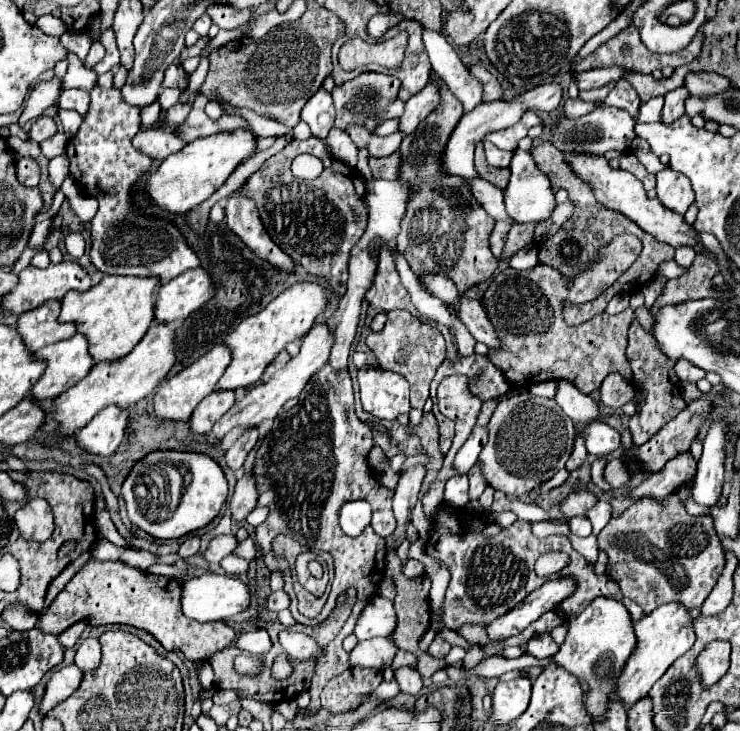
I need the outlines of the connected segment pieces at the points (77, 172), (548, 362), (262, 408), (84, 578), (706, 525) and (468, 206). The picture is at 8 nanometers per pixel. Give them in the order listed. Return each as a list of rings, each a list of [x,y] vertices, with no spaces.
[[[96,85],[90,91],[90,97],[88,117],[82,121],[78,135],[70,139],[66,149],[70,175],[100,203],[100,209],[88,227],[92,237],[90,261],[104,275],[156,277],[160,279],[160,285],[164,285],[180,273],[196,269],[200,259],[172,223],[140,215],[130,201],[132,185],[150,171],[152,165],[148,155],[132,149],[132,137],[140,131],[140,109],[128,105],[122,99],[122,93],[114,87],[102,89]]]
[[[536,265],[528,271],[506,267],[490,283],[482,305],[492,325],[496,325],[500,341],[504,341],[504,349],[496,353],[490,351],[488,357],[502,373],[506,373],[510,385],[568,379],[582,393],[590,395],[612,371],[620,373],[626,381],[632,381],[632,371],[626,359],[628,327],[635,318],[631,307],[614,317],[600,313],[578,327],[568,327],[564,323],[562,303],[568,299],[568,289],[582,287],[582,281],[582,277],[568,279],[548,265]]]
[[[324,323],[320,325],[314,325],[310,329],[310,333],[304,337],[302,345],[300,345],[300,353],[296,357],[290,359],[290,363],[280,369],[278,373],[274,373],[266,383],[258,383],[254,385],[242,399],[238,399],[232,409],[228,409],[228,413],[222,415],[222,419],[212,427],[212,431],[206,435],[206,441],[208,445],[218,445],[224,435],[228,431],[232,431],[234,427],[242,427],[242,429],[254,429],[254,427],[260,427],[262,421],[266,419],[274,419],[278,415],[278,411],[282,409],[282,405],[288,401],[288,399],[294,399],[300,395],[300,391],[304,389],[304,385],[308,383],[308,377],[312,373],[316,373],[316,369],[320,369],[328,357],[330,357],[330,349],[332,349],[332,333],[328,331],[328,327]]]
[[[90,557],[86,565],[68,581],[68,585],[56,595],[52,605],[40,617],[38,627],[46,633],[60,635],[78,621],[98,625],[132,625],[148,631],[166,651],[180,651],[190,661],[206,661],[214,653],[232,645],[236,631],[224,621],[198,623],[188,619],[180,607],[182,585],[172,577],[160,577],[134,569],[122,561],[98,561]]]
[[[674,493],[668,505],[638,501],[620,517],[610,519],[598,535],[598,549],[608,555],[606,573],[620,585],[624,597],[636,601],[644,615],[664,603],[700,607],[724,569],[724,549],[710,517],[688,515]]]
[[[434,71],[430,79],[438,85],[440,105],[416,127],[414,133],[404,137],[398,149],[402,153],[400,179],[420,181],[420,193],[408,203],[408,213],[402,221],[396,247],[406,257],[417,278],[426,273],[442,273],[456,285],[458,293],[464,295],[472,285],[490,279],[498,267],[498,259],[488,247],[494,219],[474,199],[462,177],[440,177],[440,149],[444,149],[448,133],[452,133],[464,111],[462,103]]]

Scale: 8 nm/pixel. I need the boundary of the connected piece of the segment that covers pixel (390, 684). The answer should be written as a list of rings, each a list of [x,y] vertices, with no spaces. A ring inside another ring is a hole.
[[[392,679],[392,681],[384,681],[384,683],[380,683],[380,687],[374,691],[374,693],[370,693],[370,697],[382,697],[382,699],[392,699],[392,697],[396,697],[400,693],[400,687],[398,687],[398,683],[396,683],[396,679]]]

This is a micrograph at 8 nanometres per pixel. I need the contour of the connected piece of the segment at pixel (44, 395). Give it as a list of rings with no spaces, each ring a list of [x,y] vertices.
[[[80,335],[42,347],[34,357],[46,361],[44,373],[30,389],[30,397],[34,397],[38,403],[58,397],[92,369],[92,357],[88,357],[88,341]]]

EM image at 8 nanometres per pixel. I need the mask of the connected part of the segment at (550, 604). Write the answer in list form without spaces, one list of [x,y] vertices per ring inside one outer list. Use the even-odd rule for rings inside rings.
[[[570,577],[544,583],[540,589],[536,589],[536,593],[530,593],[520,605],[516,605],[516,609],[488,623],[486,625],[488,639],[502,641],[502,639],[520,635],[530,623],[534,623],[546,611],[556,609],[556,605],[572,593],[574,593],[574,585]]]

